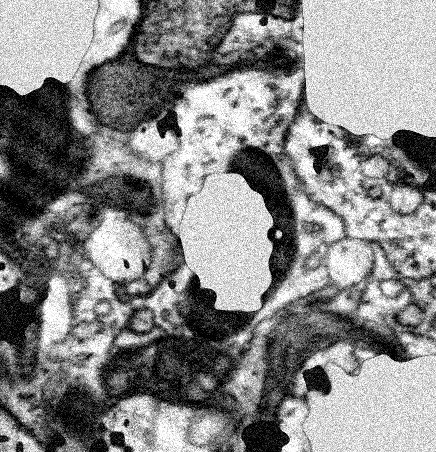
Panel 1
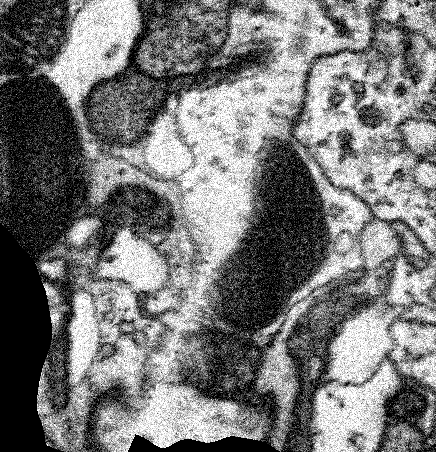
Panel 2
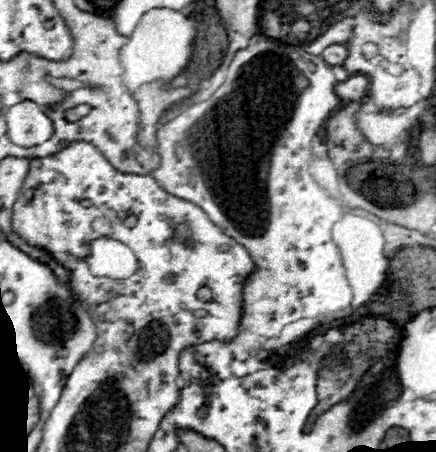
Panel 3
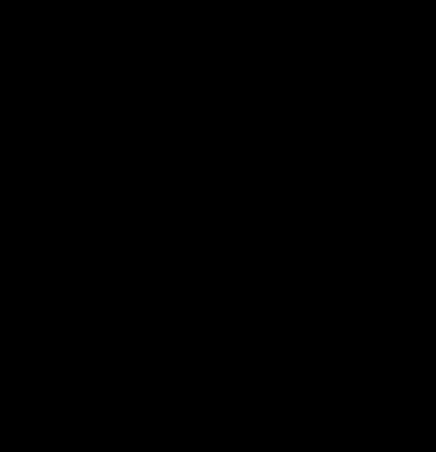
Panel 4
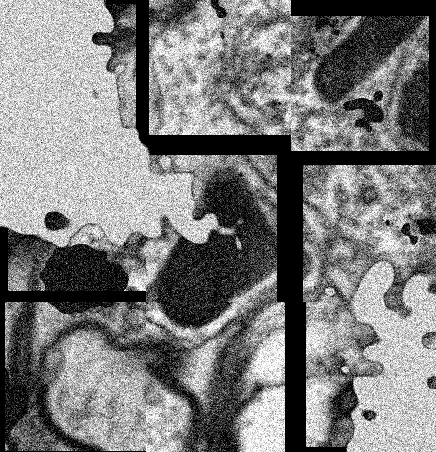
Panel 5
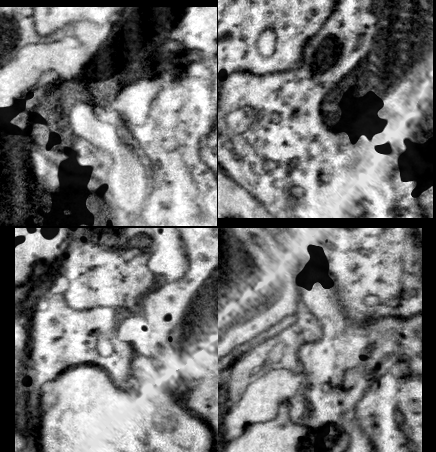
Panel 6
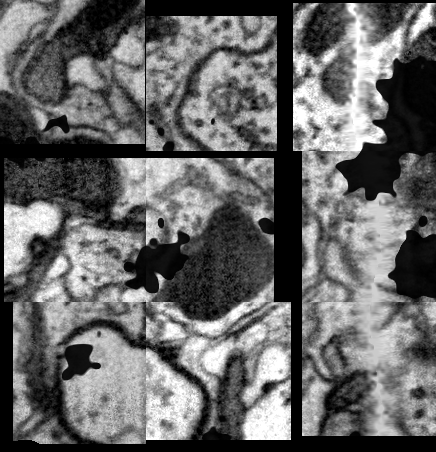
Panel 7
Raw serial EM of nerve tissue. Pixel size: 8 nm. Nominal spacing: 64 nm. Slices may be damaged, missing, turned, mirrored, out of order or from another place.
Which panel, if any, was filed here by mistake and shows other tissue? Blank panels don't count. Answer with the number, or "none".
none

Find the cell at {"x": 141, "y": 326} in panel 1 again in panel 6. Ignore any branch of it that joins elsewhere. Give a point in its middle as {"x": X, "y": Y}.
{"x": 145, "y": 370}

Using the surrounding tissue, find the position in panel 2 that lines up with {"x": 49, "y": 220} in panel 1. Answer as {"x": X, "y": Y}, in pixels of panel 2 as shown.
{"x": 68, "y": 242}

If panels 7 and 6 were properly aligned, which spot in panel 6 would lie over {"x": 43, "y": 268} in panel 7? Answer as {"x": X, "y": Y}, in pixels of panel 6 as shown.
{"x": 43, "y": 289}

